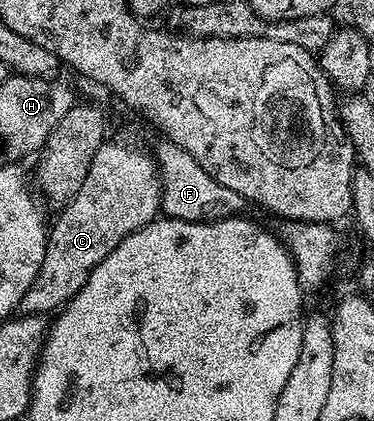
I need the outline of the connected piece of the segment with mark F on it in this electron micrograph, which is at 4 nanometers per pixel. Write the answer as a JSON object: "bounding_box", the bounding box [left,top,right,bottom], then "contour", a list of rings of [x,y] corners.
{"bounding_box":[156,139,243,221],"contour":[[[165,139],[160,143],[156,160],[162,182],[161,212],[166,217],[175,217],[181,221],[219,221],[221,217],[243,212],[242,197],[236,195],[236,191],[224,187],[224,183],[216,183],[216,179],[212,179],[208,171],[204,171],[204,167],[200,167],[200,163],[188,155],[188,151]]]}

